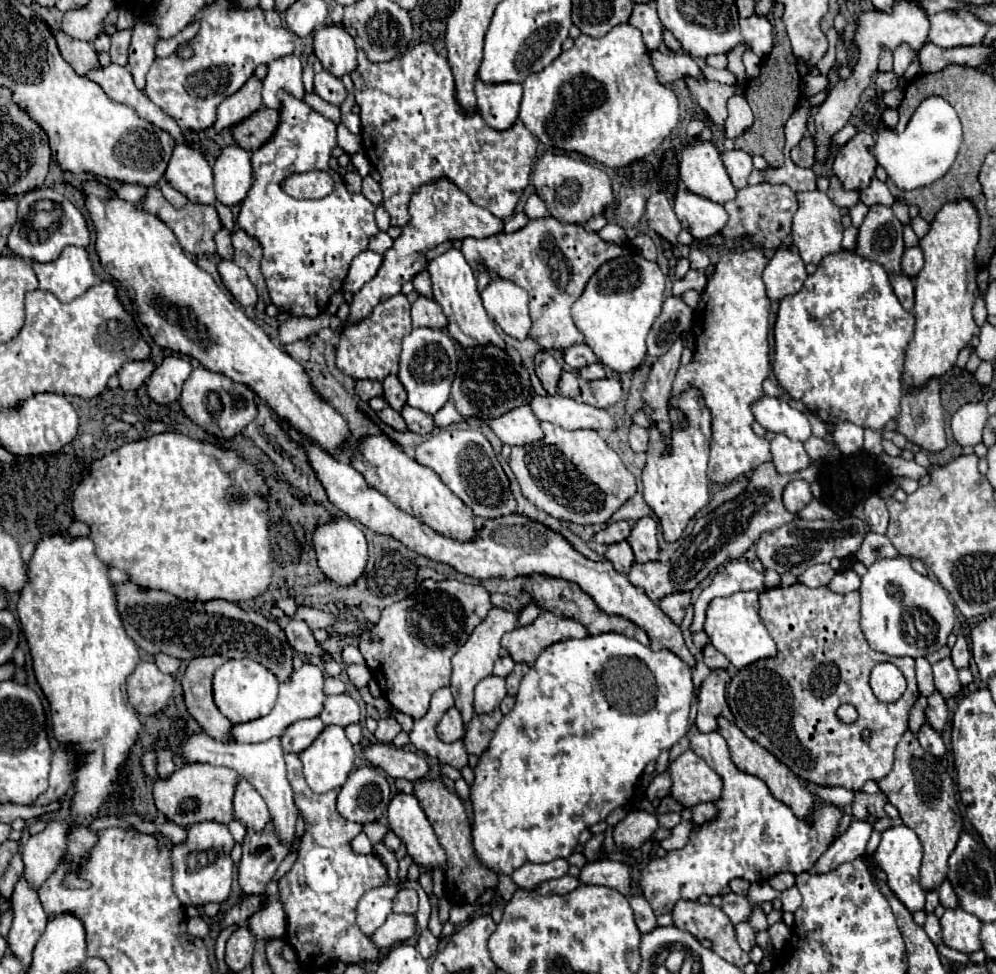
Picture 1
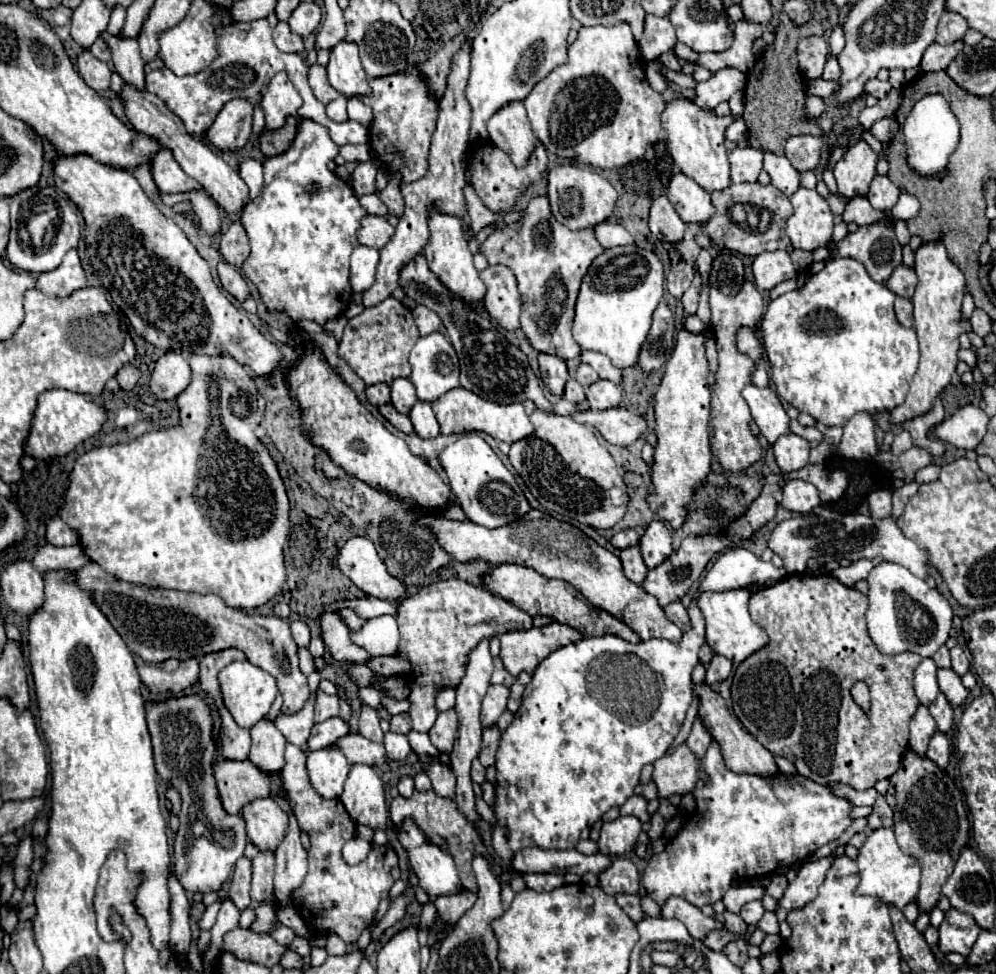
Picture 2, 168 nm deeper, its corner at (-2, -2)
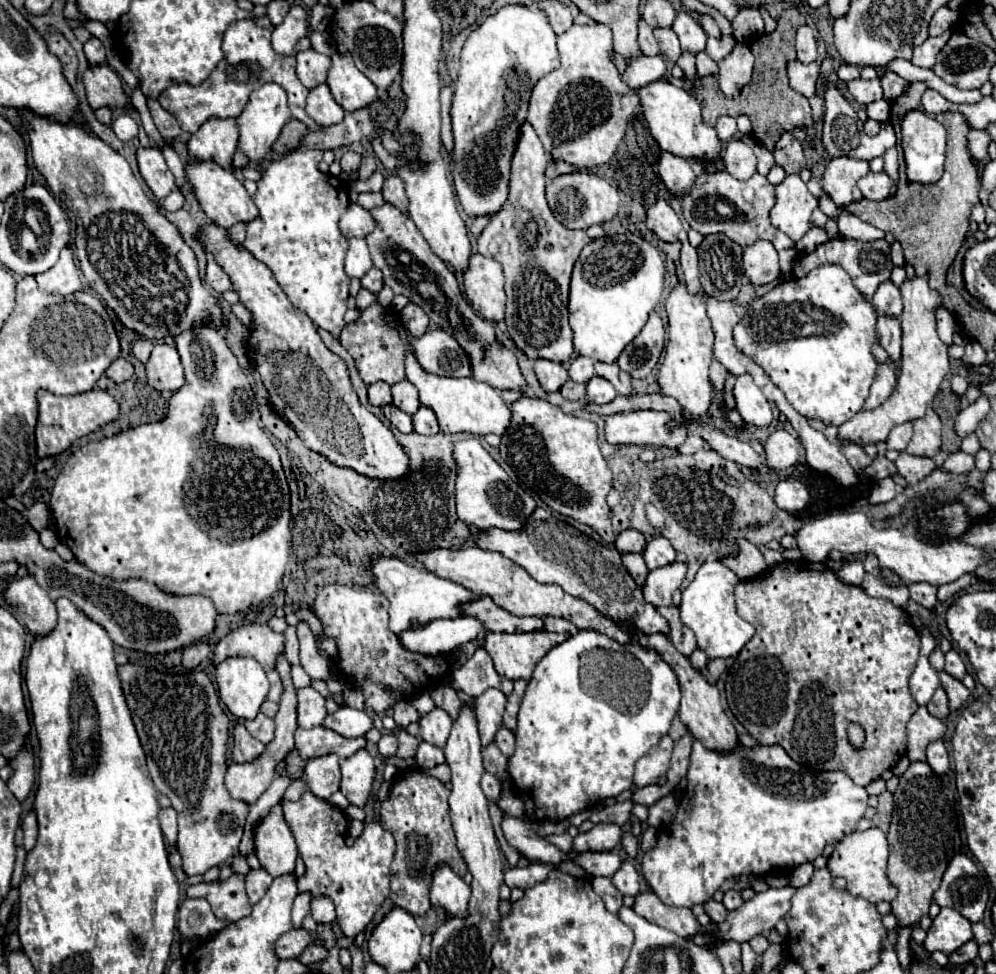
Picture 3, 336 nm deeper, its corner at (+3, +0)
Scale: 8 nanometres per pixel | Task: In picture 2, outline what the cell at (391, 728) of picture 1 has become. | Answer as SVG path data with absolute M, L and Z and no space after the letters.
M400 713L400 715L394 715L392 719L390 719L390 731L394 731L394 733L410 733L410 715L408 713Z

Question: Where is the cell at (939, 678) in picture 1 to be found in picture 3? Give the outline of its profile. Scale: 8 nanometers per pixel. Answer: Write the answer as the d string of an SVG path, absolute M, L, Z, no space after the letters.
M939 671L939 679L941 679L941 687L945 689L945 693L947 693L947 697L949 697L949 709L951 709L951 711L959 709L959 707L967 701L969 689L967 689L959 679L951 677L951 675L945 673L945 671Z

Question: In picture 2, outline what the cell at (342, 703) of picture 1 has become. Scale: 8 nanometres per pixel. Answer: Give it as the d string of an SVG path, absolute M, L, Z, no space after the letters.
M316 691L316 703L314 703L314 721L322 723L334 715L340 715L340 707L338 707L338 697L334 695L326 695L324 691Z

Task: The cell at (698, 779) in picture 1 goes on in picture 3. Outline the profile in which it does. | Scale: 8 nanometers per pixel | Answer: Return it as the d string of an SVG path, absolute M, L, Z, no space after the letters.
M665 735L659 745L655 745L653 749L649 749L647 755L643 755L637 765L635 765L635 785L647 787L647 785L657 785L661 777L667 775L669 771L669 759L673 753L673 739L669 735Z

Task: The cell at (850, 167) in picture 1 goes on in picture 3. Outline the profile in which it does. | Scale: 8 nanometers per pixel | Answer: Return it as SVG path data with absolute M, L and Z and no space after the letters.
M835 157L827 163L823 173L823 191L835 201L835 205L849 205L863 195L857 189L857 181L869 173L869 163L853 157Z

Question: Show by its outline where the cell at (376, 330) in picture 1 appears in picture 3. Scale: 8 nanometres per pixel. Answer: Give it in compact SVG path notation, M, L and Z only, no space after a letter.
M373 301L367 309L359 313L357 321L349 323L341 331L339 341L349 351L349 355L355 359L355 365L365 385L373 385L377 381L385 381L393 385L405 379L405 357L409 349L397 329L399 321L401 321L401 315L397 311L387 311L379 301Z

